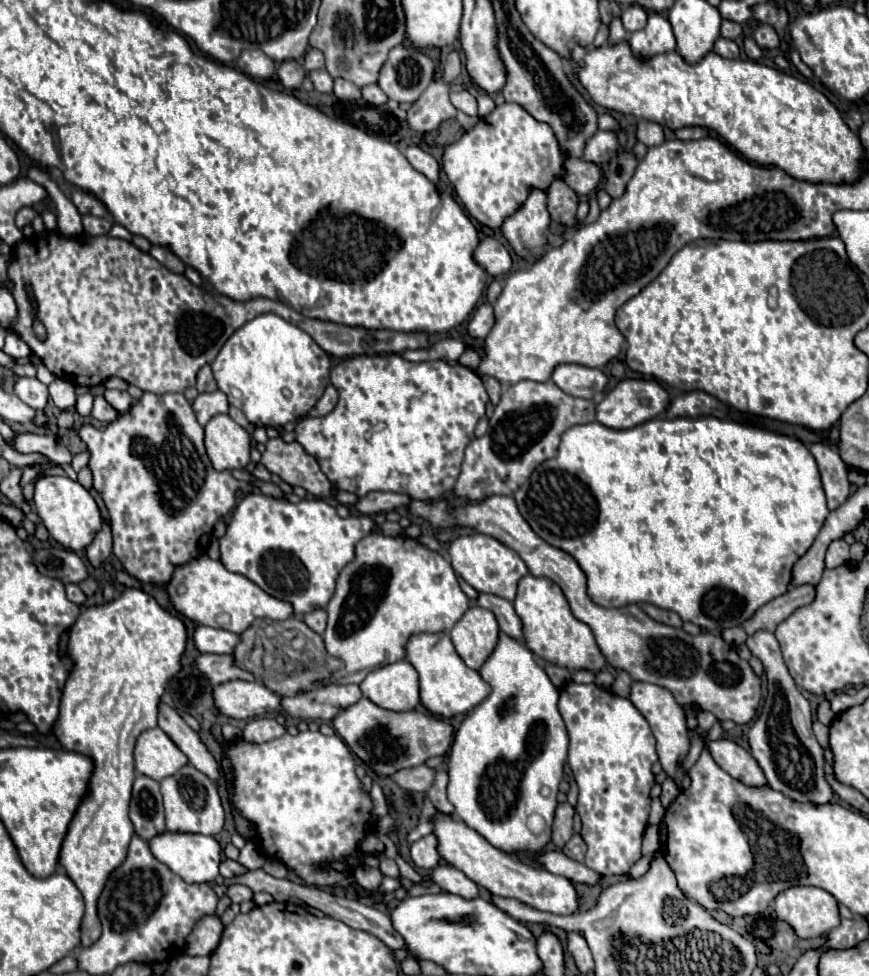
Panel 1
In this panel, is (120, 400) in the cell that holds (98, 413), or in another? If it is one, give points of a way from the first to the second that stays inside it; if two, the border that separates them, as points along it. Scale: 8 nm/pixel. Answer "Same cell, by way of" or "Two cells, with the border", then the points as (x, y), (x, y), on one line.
Two cells, with the border (103, 396), (121, 414)

